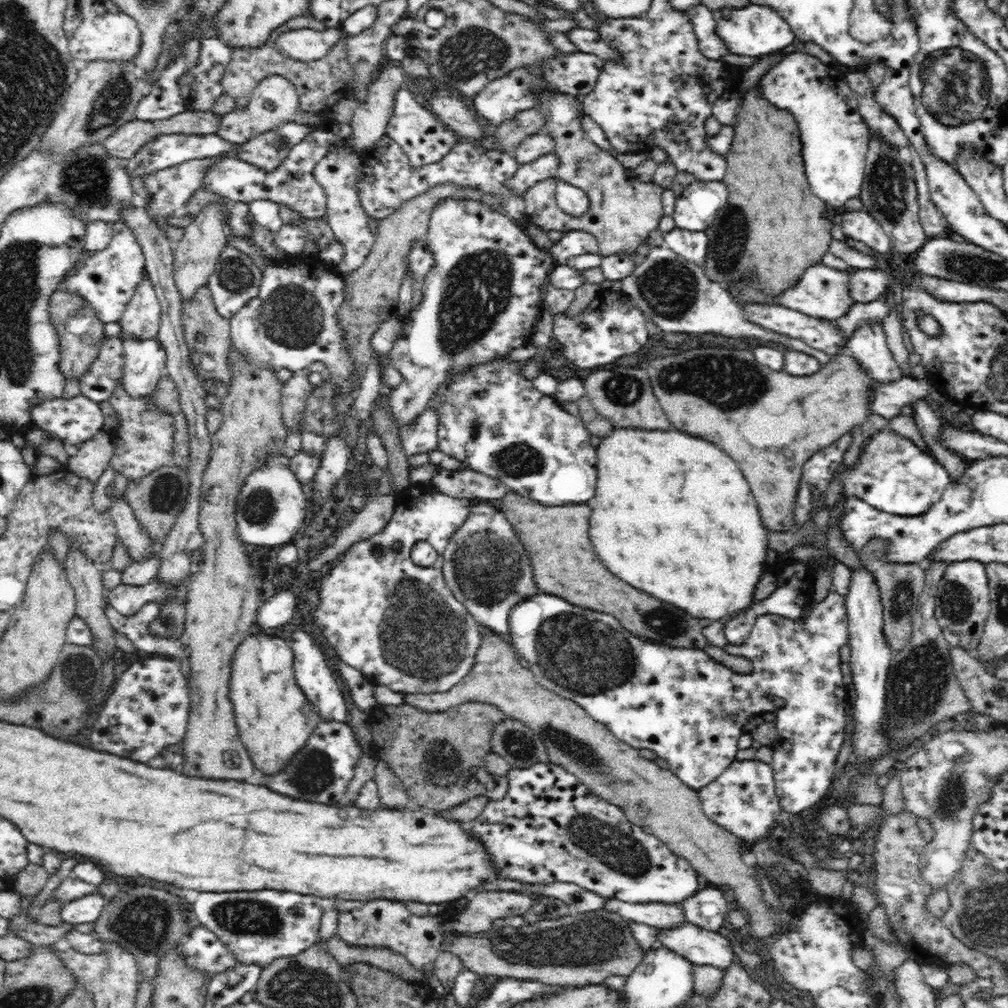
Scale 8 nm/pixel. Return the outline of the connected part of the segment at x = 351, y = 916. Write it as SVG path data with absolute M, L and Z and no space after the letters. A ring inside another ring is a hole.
M386 899L365 901L359 907L339 914L335 936L354 948L388 948L403 956L429 982L433 978L434 962L442 951L442 915L444 914L440 914L440 918L432 915L430 920L426 920L412 914L406 902Z

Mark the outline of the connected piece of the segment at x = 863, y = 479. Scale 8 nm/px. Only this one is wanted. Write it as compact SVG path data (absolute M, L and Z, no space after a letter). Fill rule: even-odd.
M886 428L868 442L862 464L852 472L844 472L843 486L850 497L859 498L877 510L892 515L916 516L928 512L940 500L949 482L946 467L932 454Z

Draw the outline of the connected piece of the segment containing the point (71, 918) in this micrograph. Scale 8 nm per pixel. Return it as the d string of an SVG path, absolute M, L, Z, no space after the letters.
M88 893L69 900L60 907L61 922L70 925L96 922L107 902L100 893Z

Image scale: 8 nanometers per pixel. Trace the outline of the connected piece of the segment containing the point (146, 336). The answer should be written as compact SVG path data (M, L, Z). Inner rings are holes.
M148 276L141 278L136 295L129 301L124 314L117 321L119 339L152 340L158 338L162 308L156 297L155 286Z

